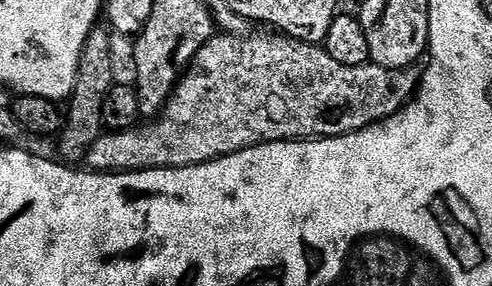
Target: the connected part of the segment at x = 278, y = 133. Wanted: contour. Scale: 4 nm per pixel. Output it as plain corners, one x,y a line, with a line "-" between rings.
256,30
253,36
220,36
213,35
212,39
205,42
202,50
193,58
188,65
180,81
176,84
171,98
161,110
159,116
149,119
147,122
137,123
131,128
123,130
108,130
97,138
93,146
89,148
86,164
93,172
141,172
147,168
185,168
195,164
205,164
211,160
217,160
223,156
229,156
235,152
241,152
247,148
253,148
259,144
269,144
279,140
315,140
326,136
345,136
348,132
357,132
371,124
377,124
387,116
393,116
398,109
404,107
416,94
418,87
418,72
415,67
411,68
383,68
374,63
367,63
358,66
344,66
336,62
330,56
324,46
319,44
307,44
301,40
293,40
287,34
272,34
267,36
267,31

